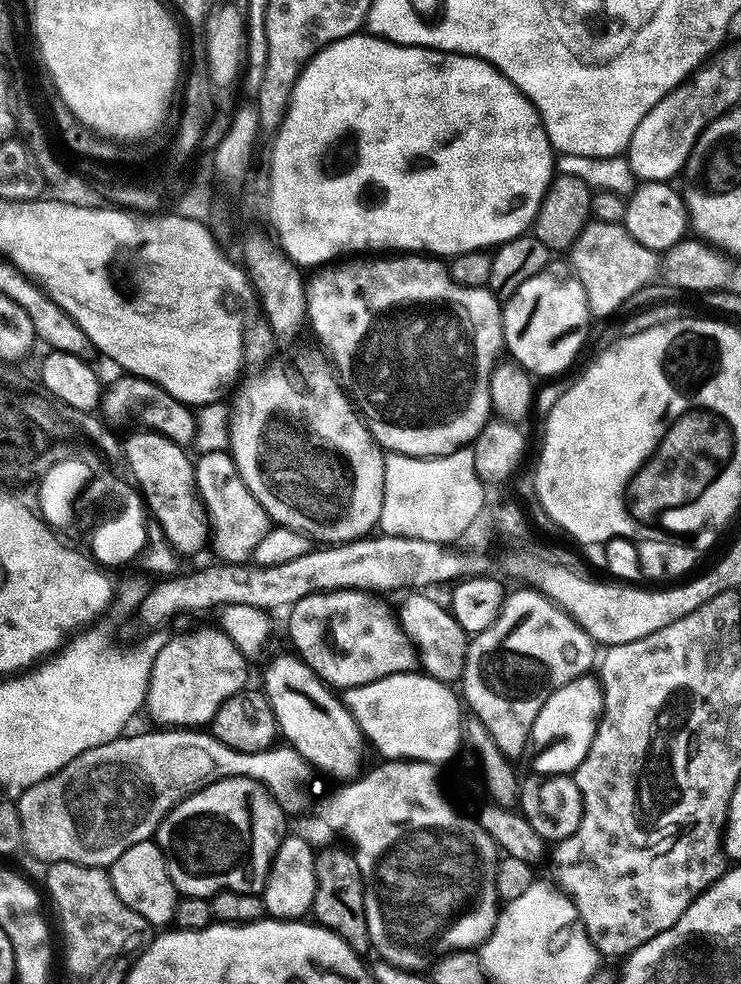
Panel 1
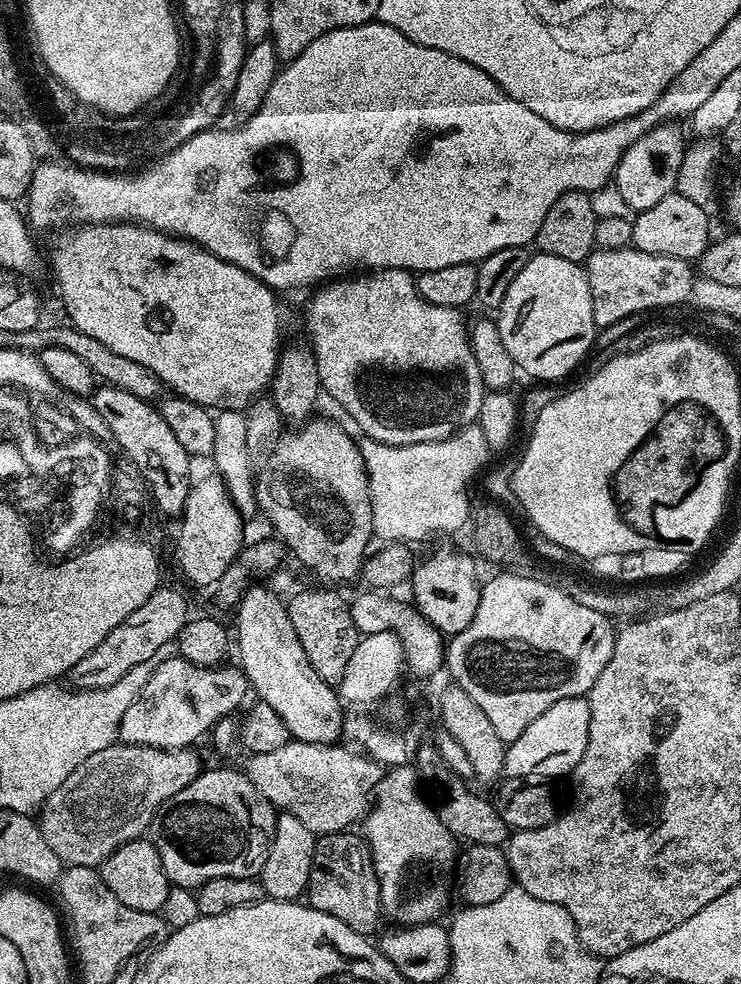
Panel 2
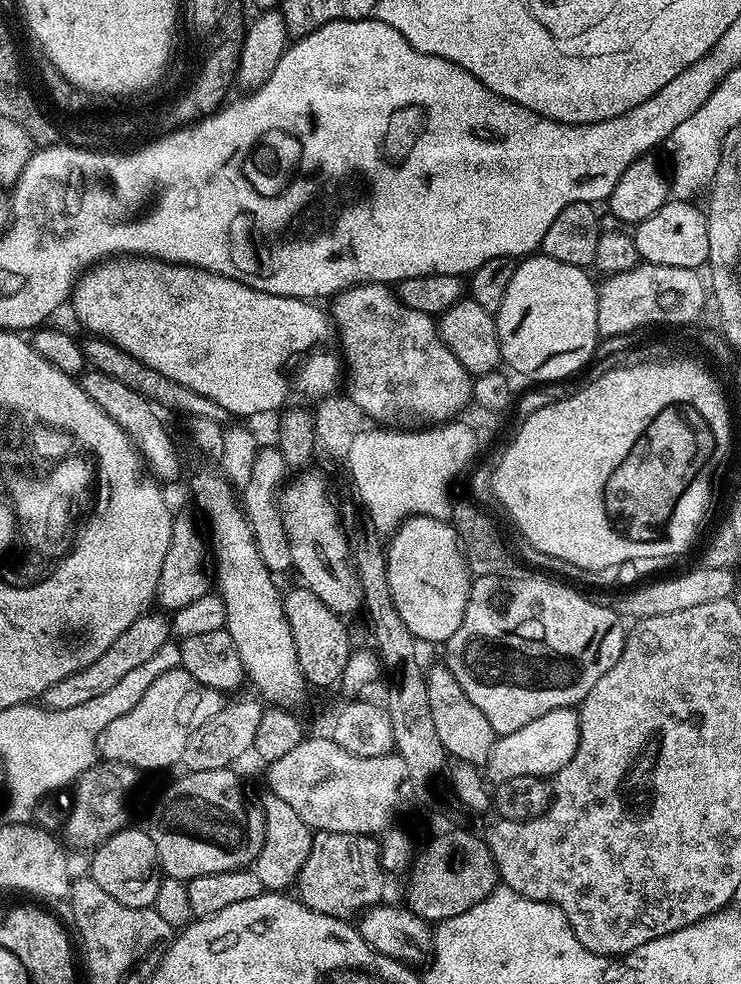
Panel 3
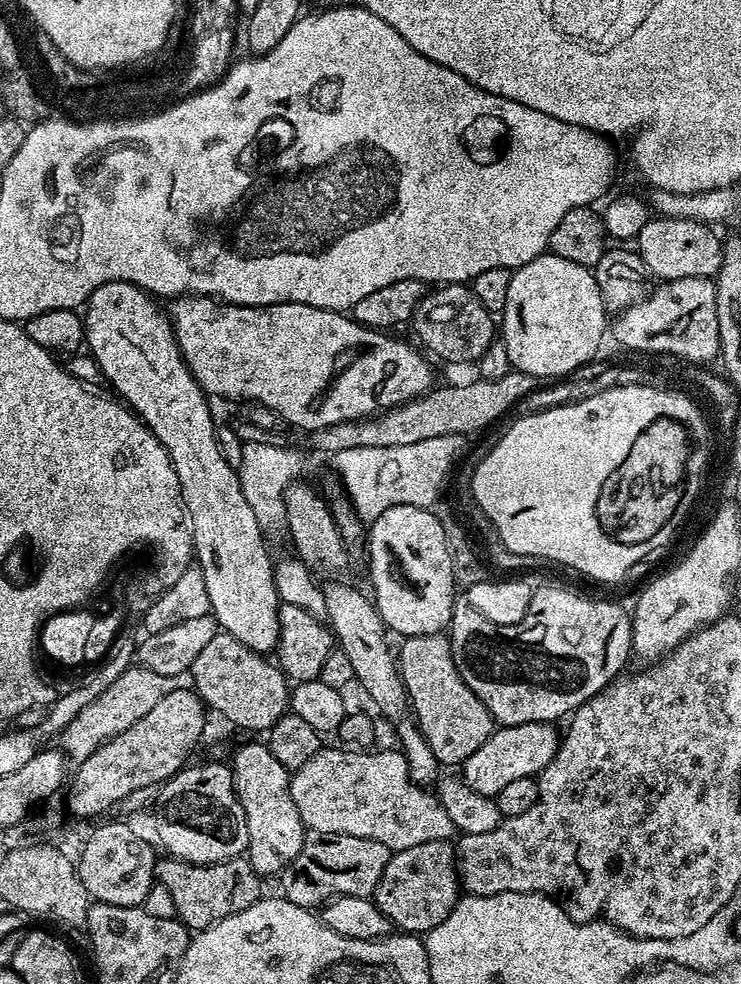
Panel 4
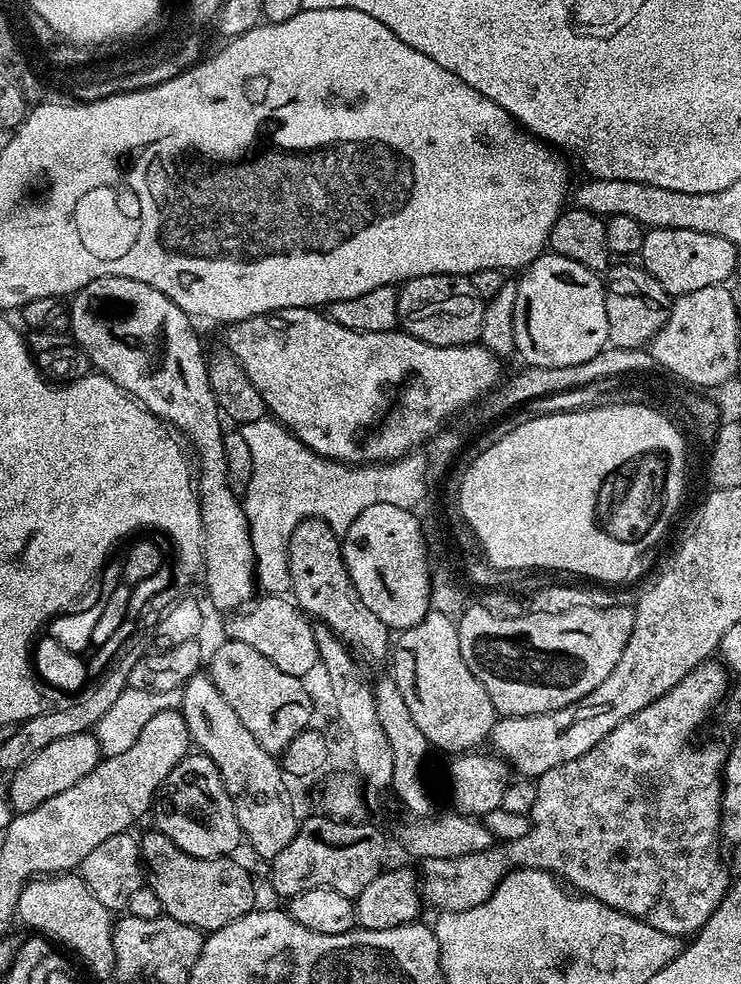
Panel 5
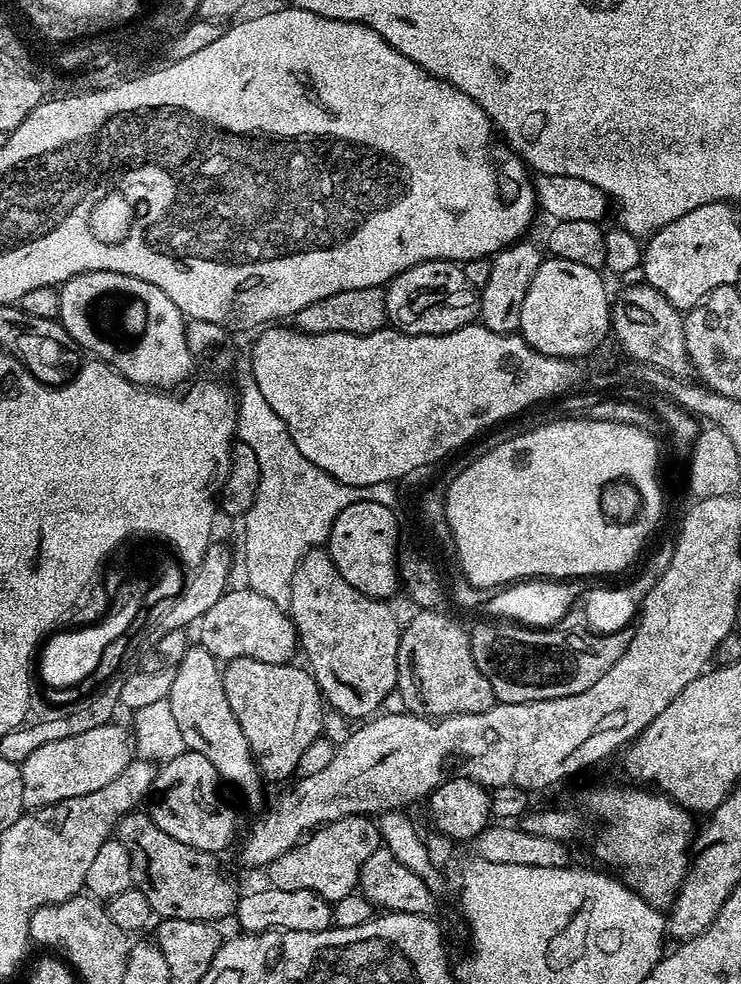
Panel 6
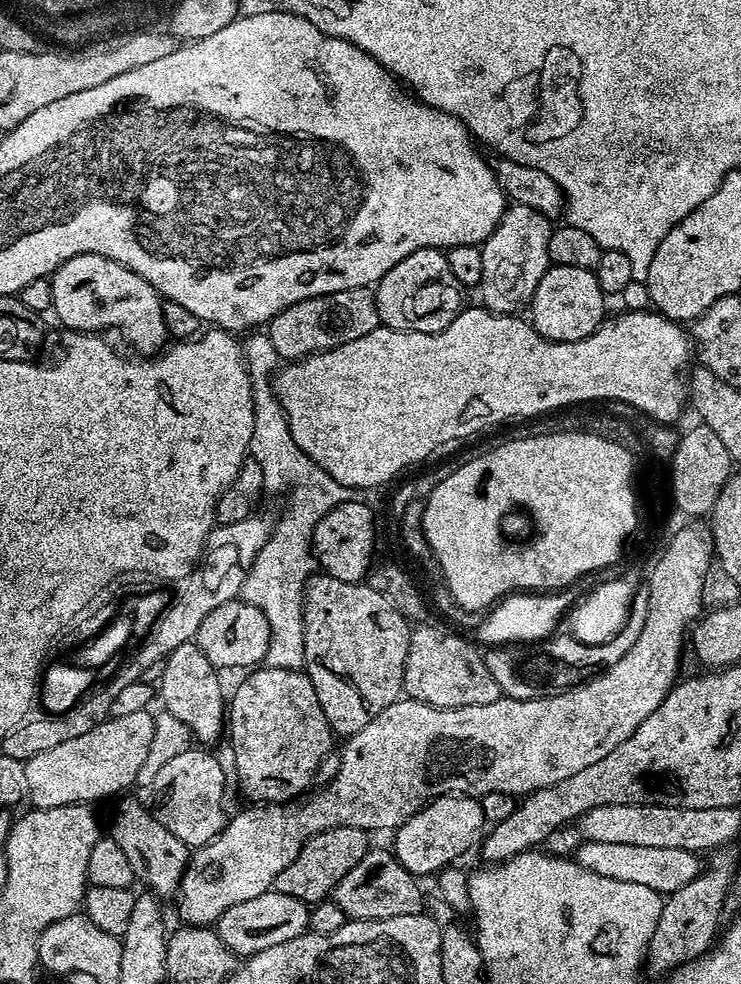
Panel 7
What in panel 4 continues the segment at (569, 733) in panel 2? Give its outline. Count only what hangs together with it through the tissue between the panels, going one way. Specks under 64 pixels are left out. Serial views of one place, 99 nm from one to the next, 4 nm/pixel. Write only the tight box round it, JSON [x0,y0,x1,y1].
[462,722,561,798]

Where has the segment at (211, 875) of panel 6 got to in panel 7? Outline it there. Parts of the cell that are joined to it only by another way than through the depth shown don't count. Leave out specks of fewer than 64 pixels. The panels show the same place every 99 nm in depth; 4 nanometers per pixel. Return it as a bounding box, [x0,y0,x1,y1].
[110,800,190,898]

